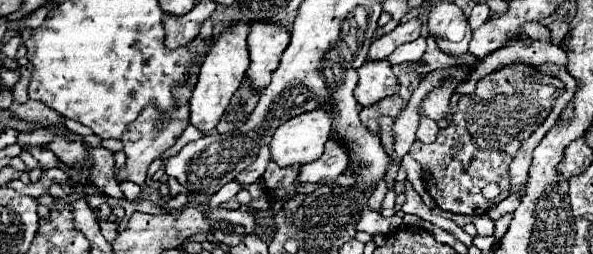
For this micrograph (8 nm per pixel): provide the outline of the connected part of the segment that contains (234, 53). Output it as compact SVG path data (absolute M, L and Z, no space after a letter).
M235 24L229 26L221 36L217 36L213 40L213 46L201 66L201 74L199 74L199 82L193 90L193 96L189 100L189 110L191 110L191 118L189 122L199 128L203 134L211 134L217 126L217 122L221 120L225 108L229 106L235 90L239 88L239 84L243 82L243 76L249 68L249 52L247 52L247 34L249 34L249 24Z

